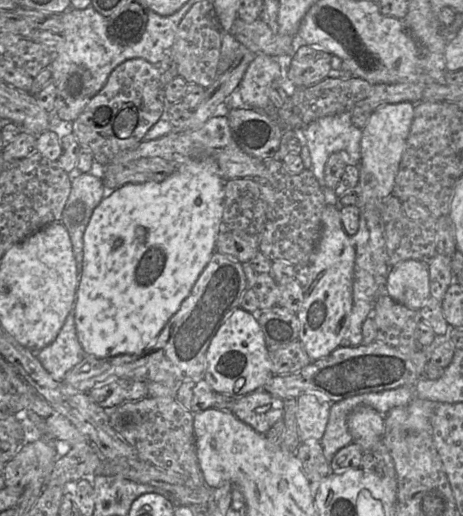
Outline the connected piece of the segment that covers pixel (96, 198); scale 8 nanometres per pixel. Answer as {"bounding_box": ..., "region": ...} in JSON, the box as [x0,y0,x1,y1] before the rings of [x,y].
{"bounding_box":[60,168,108,278],"region":[[[94,168],[93,172],[76,172],[72,175],[70,194],[60,218],[60,222],[65,226],[70,236],[75,262],[78,264],[78,278],[80,276],[83,262],[83,234],[85,228],[90,220],[93,210],[108,193],[108,190],[106,190],[103,184],[100,173],[101,169]]]}

